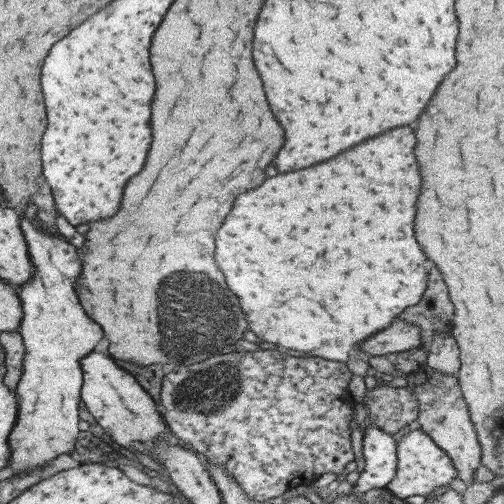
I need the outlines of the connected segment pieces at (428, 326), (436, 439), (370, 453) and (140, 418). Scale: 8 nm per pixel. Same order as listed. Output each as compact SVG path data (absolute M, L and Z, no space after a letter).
M431 268L420 302L399 313L395 320L415 325L419 329L419 345L428 346L437 331L449 331L452 328L453 309L441 274Z
M423 364L418 370L408 373L405 379L406 386L411 392L417 383L422 381L428 381L434 386L435 398L421 400L419 415L416 415L417 422L420 424L420 429L449 457L455 467L456 477L463 483L473 478L475 468L480 465L480 446L455 376L440 374Z
M366 422L363 431L361 450L365 466L352 485L354 494L383 488L395 474L396 444L391 433L382 431L371 422Z
M91 351L80 358L78 363L83 376L80 400L113 441L126 449L130 449L133 442L145 445L151 442L151 447L159 441L169 441L170 445L176 445L166 422L161 421L155 411L157 403L127 371L115 365L108 355Z

